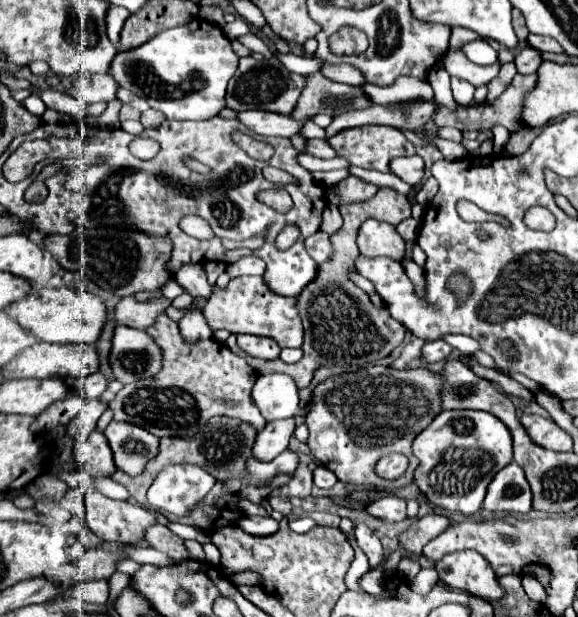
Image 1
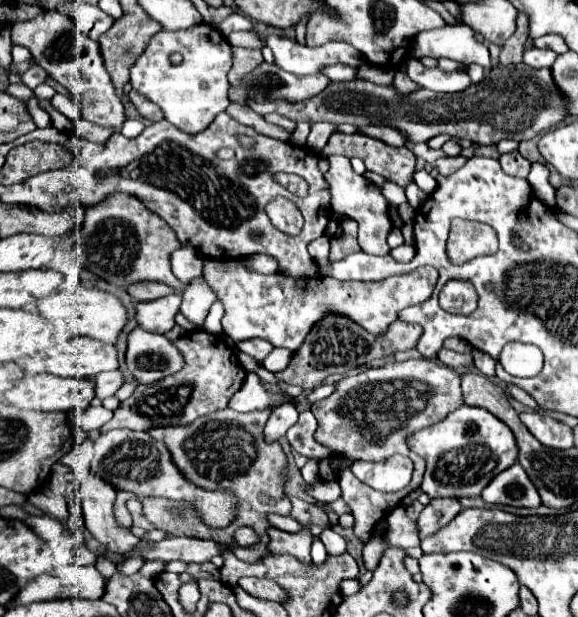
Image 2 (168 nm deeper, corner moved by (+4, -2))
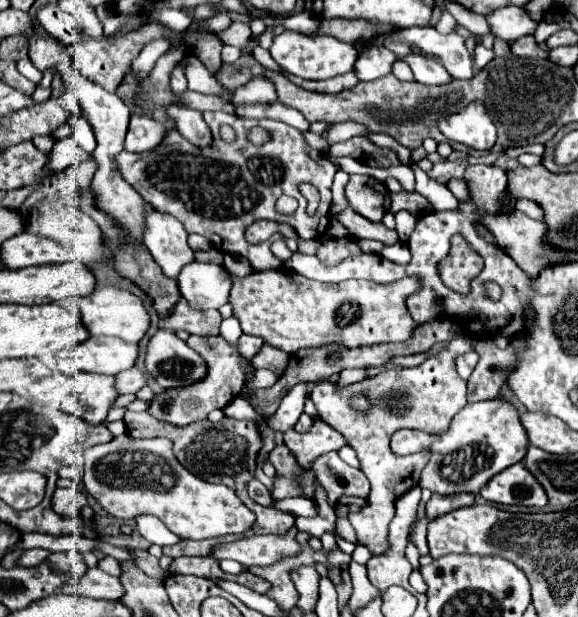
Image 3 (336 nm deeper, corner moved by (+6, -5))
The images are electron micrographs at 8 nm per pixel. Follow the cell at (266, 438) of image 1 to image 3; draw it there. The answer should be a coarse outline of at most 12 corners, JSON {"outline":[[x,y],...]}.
{"outline":[[294,385],[268,427],[294,429],[308,397],[308,385]]}

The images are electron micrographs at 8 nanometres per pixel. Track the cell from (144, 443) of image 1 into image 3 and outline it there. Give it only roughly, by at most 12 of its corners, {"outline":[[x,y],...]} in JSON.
{"outline":[[170,439],[86,449],[86,491],[118,519],[152,513],[180,539],[256,519],[186,471]]}

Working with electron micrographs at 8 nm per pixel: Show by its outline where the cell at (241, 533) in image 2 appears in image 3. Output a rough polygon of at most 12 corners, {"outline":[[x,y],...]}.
{"outline":[[293,526],[284,537],[252,535],[214,545],[210,557],[246,569],[296,555]]}

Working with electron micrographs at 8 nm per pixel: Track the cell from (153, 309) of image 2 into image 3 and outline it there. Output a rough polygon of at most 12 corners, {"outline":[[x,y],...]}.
{"outline":[[178,301],[158,327],[172,333],[218,335],[220,313]]}

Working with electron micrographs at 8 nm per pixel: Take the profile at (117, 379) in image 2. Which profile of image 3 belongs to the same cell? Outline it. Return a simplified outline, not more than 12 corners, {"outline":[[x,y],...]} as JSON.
{"outline":[[136,367],[114,375],[120,395],[136,393],[146,385],[146,375]]}

